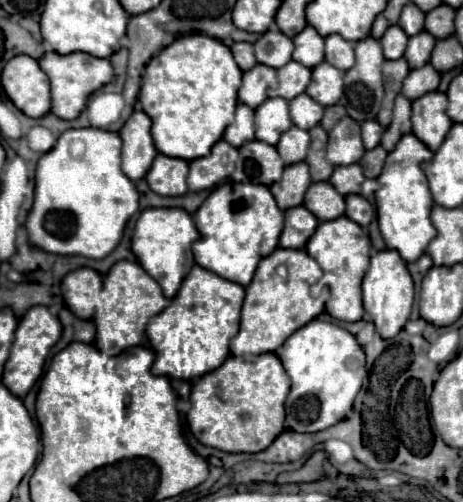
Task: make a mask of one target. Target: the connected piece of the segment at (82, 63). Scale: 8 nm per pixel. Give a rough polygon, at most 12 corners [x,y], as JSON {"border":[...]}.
{"border":[[47,51],[51,113],[77,119],[113,79],[109,59]]}

